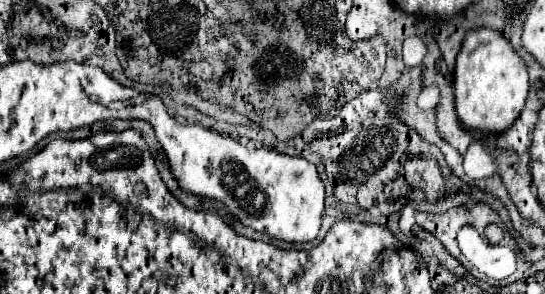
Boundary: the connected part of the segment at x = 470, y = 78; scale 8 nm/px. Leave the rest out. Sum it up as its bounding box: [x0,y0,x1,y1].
[455,28,529,132]

